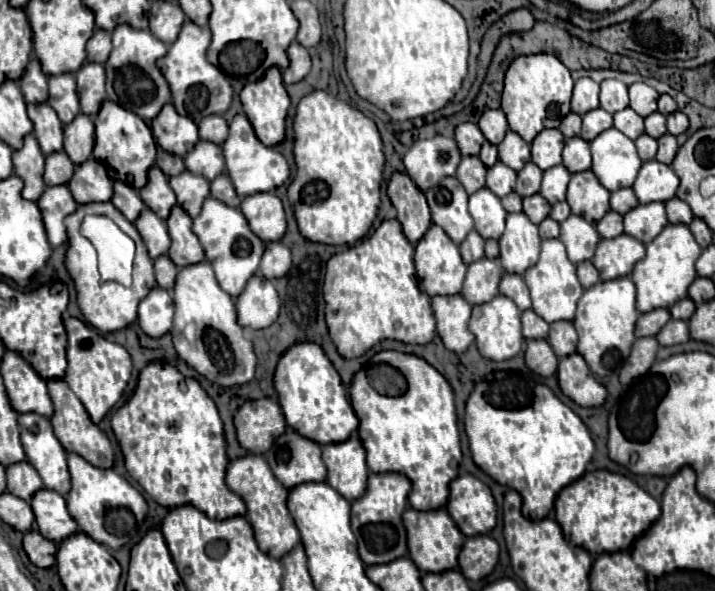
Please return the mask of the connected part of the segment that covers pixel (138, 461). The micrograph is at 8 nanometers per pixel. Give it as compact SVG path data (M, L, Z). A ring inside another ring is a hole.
M151 362L147 364L141 374L139 382L129 400L113 414L111 418L113 432L125 456L125 468L129 476L161 506L175 508L183 504L191 504L209 518L231 518L245 514L245 502L233 494L225 486L225 468L227 468L227 454L225 454L225 436L223 436L223 422L219 418L215 402L207 396L201 384L193 378L185 378L179 370Z

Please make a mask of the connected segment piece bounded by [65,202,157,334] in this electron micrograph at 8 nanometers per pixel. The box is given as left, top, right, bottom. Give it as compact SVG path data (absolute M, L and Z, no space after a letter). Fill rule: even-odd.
M91 202L91 204L83 204L83 206L77 206L77 210L73 214L69 214L65 218L65 228L67 228L67 252L65 252L65 266L75 282L75 290L77 290L77 304L79 304L79 310L81 314L85 316L85 320L97 328L99 332L115 332L115 330L121 330L125 328L127 324L131 324L133 320L137 320L137 306L139 302L149 294L149 290L157 284L155 282L155 274L153 274L153 260L151 256L147 254L147 248L137 232L137 228L111 204L111 202ZM87 214L103 214L107 218L111 218L125 234L129 234L133 238L133 242L137 244L137 254L135 254L135 266L133 266L133 273L131 274L131 286L125 288L121 284L115 284L115 282L99 282L97 280L98 259L97 252L87 240L79 234L79 226L81 226L81 220L83 216Z

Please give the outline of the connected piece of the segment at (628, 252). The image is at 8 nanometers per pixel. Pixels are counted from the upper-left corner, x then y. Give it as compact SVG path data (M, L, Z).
M621 234L609 240L601 238L593 254L593 266L599 270L601 280L613 280L629 276L635 262L639 262L643 254L645 254L643 242L629 234Z

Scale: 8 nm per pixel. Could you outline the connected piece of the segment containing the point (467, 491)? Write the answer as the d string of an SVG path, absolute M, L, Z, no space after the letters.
M463 474L451 482L447 512L465 536L487 534L497 522L491 490L471 474Z

